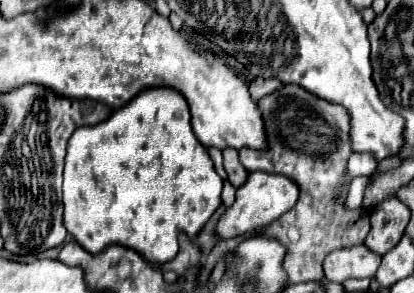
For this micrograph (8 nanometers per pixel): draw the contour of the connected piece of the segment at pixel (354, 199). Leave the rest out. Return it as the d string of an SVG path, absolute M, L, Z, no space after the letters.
M359 176L353 179L350 184L345 205L349 209L357 209L361 206L363 193L371 182L370 176Z

